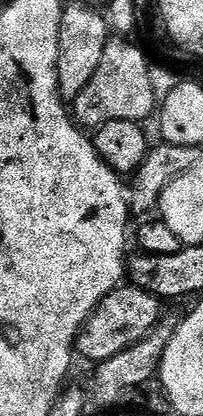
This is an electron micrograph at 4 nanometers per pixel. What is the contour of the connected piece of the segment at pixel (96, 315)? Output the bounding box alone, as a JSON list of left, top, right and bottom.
[76,282,162,366]

